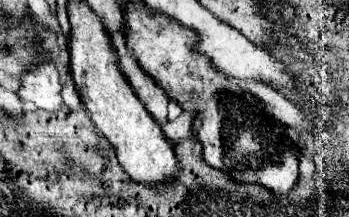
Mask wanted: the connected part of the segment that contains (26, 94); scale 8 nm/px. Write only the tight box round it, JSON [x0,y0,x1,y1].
[18,55,62,111]

